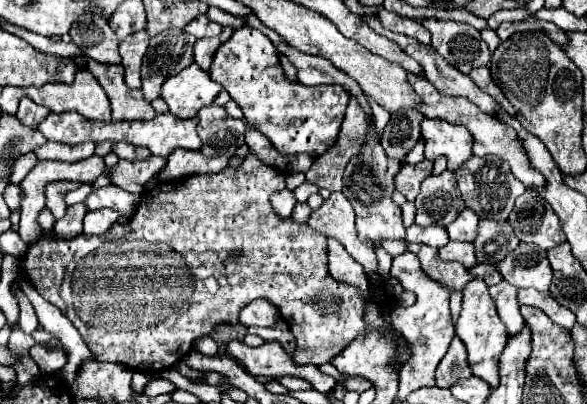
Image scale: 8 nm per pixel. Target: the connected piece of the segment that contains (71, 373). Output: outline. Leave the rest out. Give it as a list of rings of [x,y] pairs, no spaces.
[[[19,276],[19,284],[21,284],[21,290],[25,292],[25,296],[29,298],[29,302],[31,302],[33,308],[35,308],[39,326],[41,326],[43,330],[51,332],[51,334],[57,338],[57,346],[65,350],[65,354],[67,354],[67,364],[63,366],[61,374],[63,374],[63,380],[71,386],[73,380],[75,380],[75,376],[77,376],[79,366],[81,366],[85,360],[93,360],[91,350],[89,350],[87,344],[83,342],[79,330],[59,312],[57,306],[53,306],[53,304],[49,304],[47,300],[43,300],[27,278]]]

